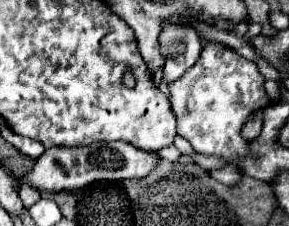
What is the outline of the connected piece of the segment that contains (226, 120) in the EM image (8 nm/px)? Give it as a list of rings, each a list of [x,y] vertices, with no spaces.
[[[208,42],[198,62],[182,78],[168,84],[172,110],[178,118],[178,134],[200,154],[216,154],[228,160],[244,156],[248,142],[240,136],[240,128],[252,112],[268,106],[264,80],[256,62],[242,58],[228,46]]]

